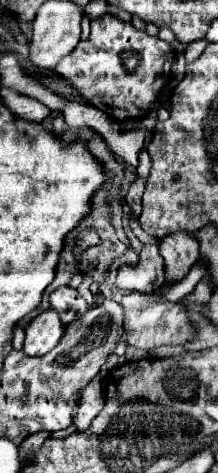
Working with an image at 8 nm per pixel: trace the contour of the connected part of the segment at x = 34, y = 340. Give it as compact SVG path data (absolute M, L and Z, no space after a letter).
M45 310L39 316L35 316L25 326L25 342L23 352L29 356L43 356L51 348L57 346L57 342L63 336L63 324L55 310Z

